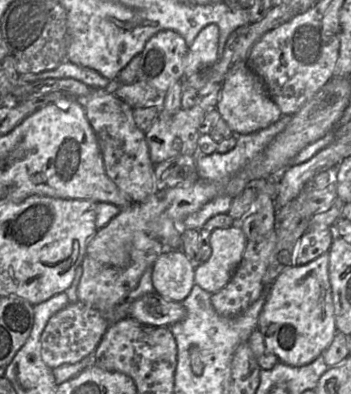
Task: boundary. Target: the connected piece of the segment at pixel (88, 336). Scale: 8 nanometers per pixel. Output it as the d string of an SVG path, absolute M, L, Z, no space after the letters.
M80 301L69 303L48 321L41 335L41 358L51 369L74 364L95 353L110 323L100 311Z

